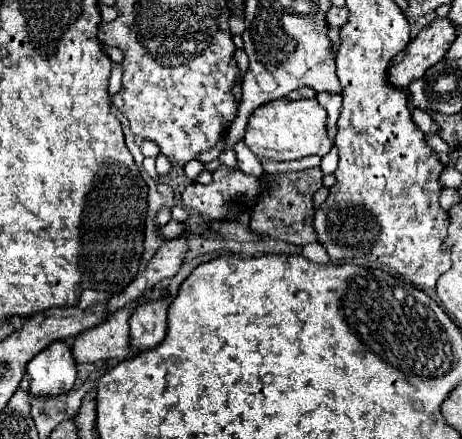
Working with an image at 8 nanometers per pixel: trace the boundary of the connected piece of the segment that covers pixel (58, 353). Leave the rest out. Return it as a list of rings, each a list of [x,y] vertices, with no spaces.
[[[52,342],[46,350],[34,356],[26,374],[30,378],[30,394],[38,398],[52,398],[72,390],[76,380],[76,364],[66,342]]]

